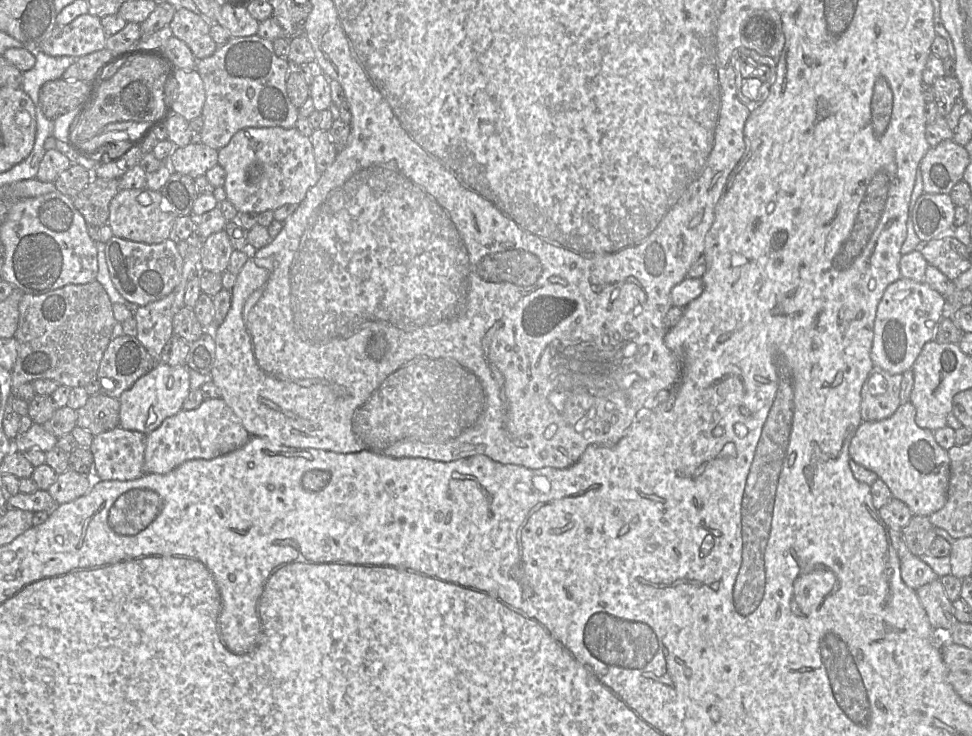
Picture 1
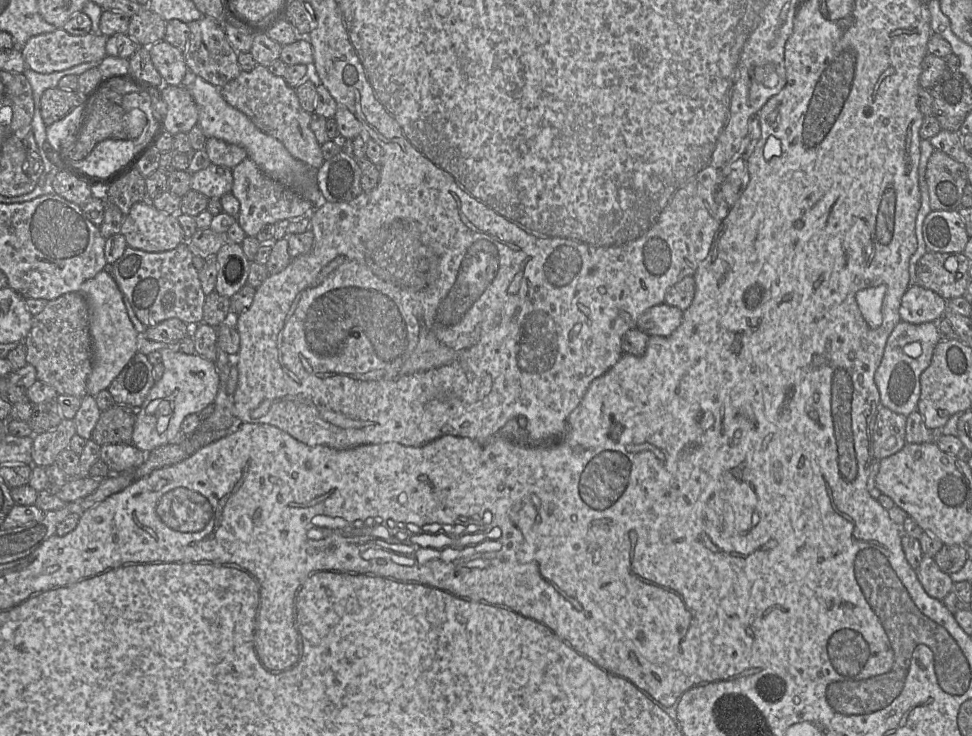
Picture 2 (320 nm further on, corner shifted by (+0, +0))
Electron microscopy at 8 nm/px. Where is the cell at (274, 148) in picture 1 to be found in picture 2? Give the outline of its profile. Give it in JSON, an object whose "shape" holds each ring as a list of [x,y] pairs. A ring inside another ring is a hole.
{"shape":[[[249,157],[233,168],[232,174],[231,193],[240,204],[236,221],[247,236],[256,237],[265,226],[274,225],[282,220],[290,221],[309,216],[315,208],[310,201],[263,173]]]}

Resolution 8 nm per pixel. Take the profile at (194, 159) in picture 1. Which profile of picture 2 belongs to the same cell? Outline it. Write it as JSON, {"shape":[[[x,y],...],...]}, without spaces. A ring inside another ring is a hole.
{"shape":[[[210,164],[207,168],[191,175],[191,190],[208,198],[221,198],[231,193],[233,186],[232,169]]]}

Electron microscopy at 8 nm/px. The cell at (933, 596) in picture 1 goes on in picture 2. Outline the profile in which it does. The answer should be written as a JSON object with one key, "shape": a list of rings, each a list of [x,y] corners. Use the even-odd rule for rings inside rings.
{"shape":[[[923,555],[920,565],[914,570],[929,596],[942,600],[952,591],[953,581],[951,577],[940,570],[933,557]]]}

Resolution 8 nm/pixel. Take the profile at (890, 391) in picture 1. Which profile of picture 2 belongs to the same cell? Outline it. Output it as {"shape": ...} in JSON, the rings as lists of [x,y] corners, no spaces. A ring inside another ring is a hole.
{"shape":[[[881,405],[872,428],[872,453],[875,460],[882,460],[900,451],[905,439],[906,416]]]}

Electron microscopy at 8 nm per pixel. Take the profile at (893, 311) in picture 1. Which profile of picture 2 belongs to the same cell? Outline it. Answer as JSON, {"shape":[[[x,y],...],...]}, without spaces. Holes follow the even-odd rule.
{"shape":[[[900,321],[897,324],[887,340],[883,358],[874,375],[883,406],[906,417],[917,409],[920,397],[920,375],[929,366],[939,340],[937,322],[911,324]]]}

